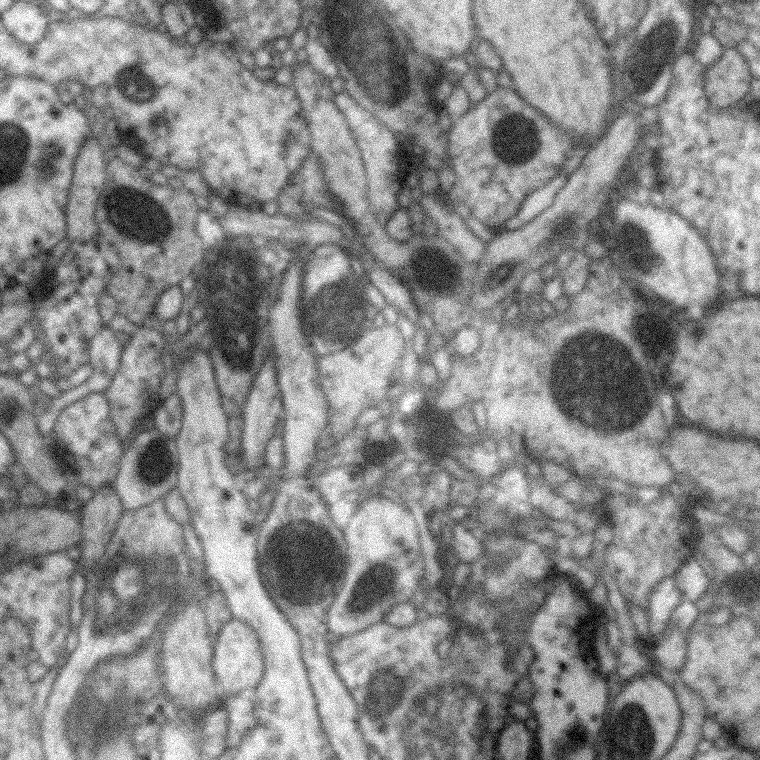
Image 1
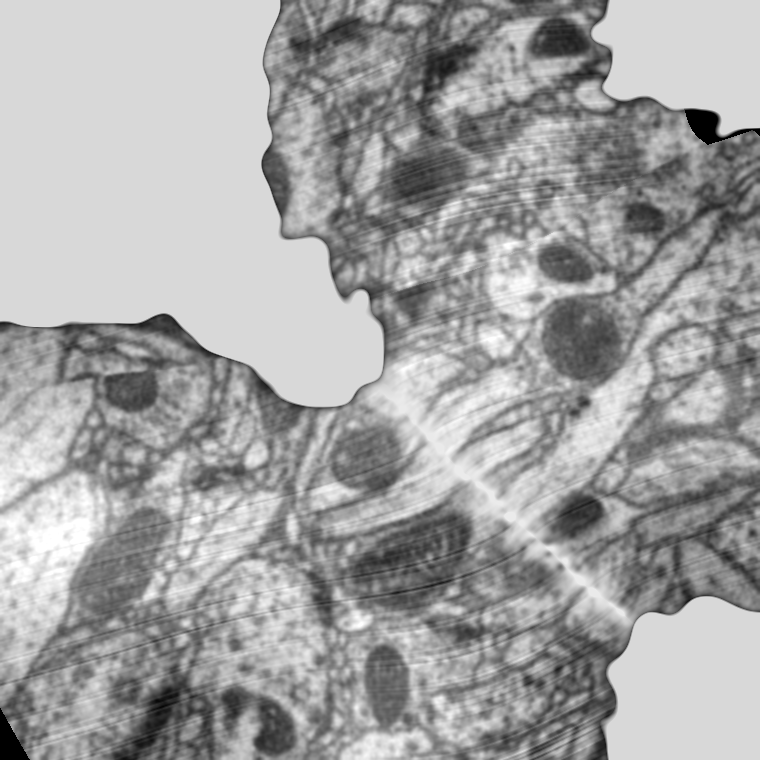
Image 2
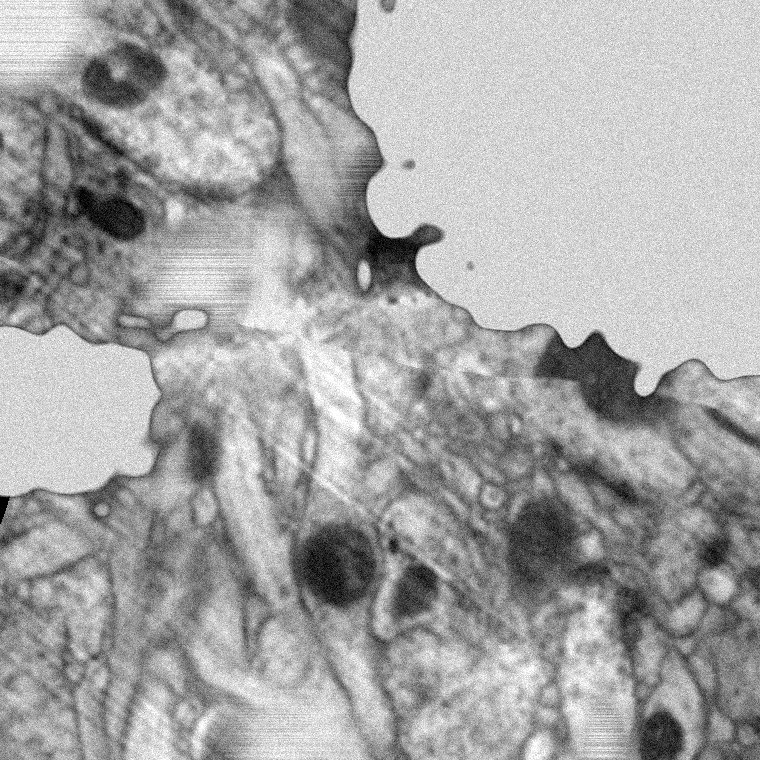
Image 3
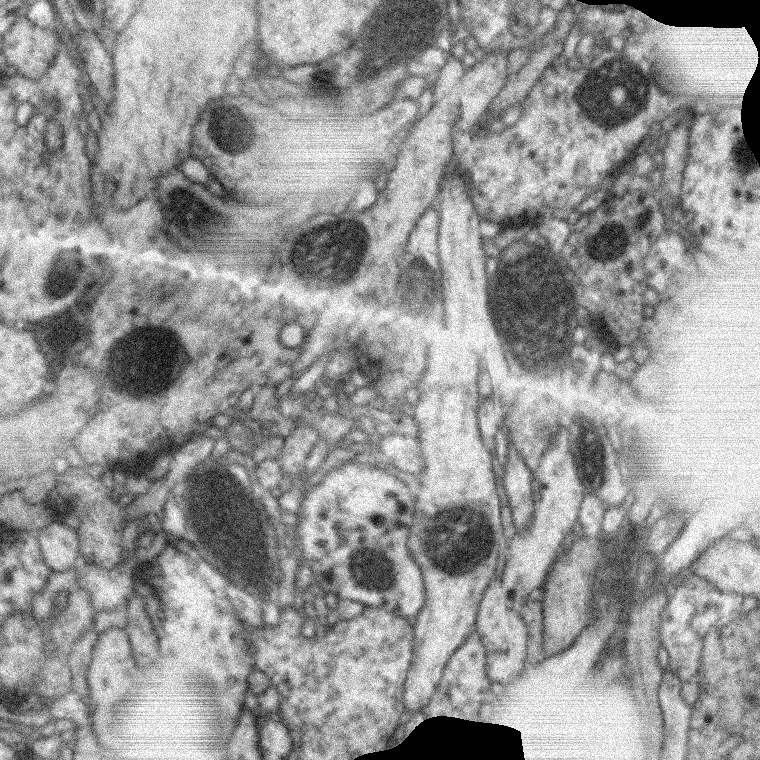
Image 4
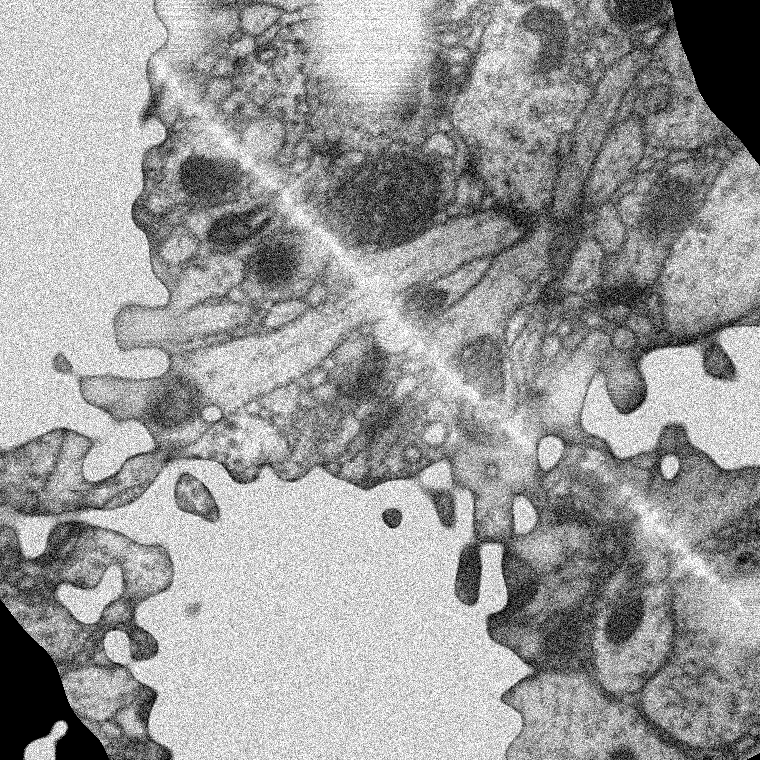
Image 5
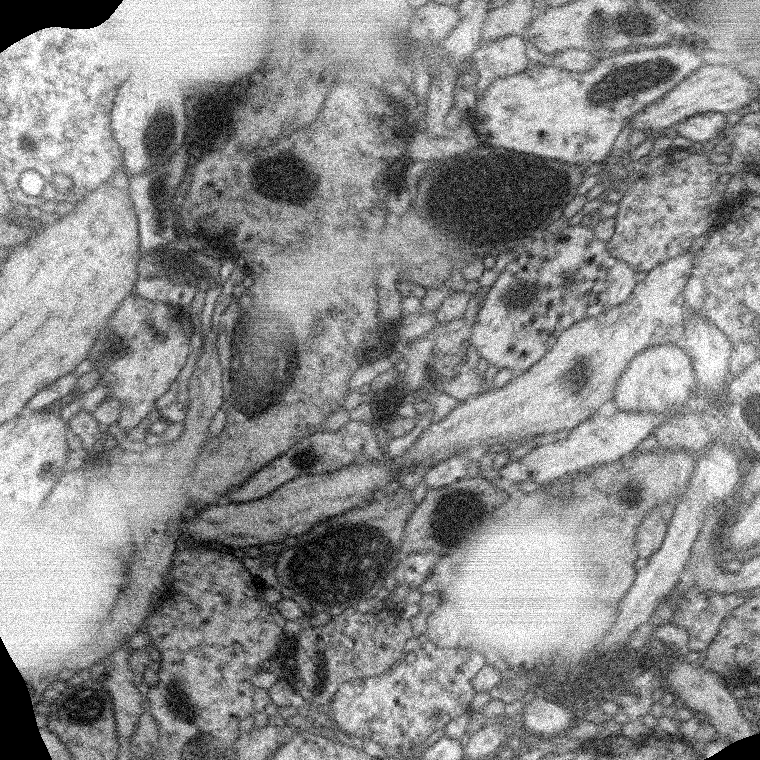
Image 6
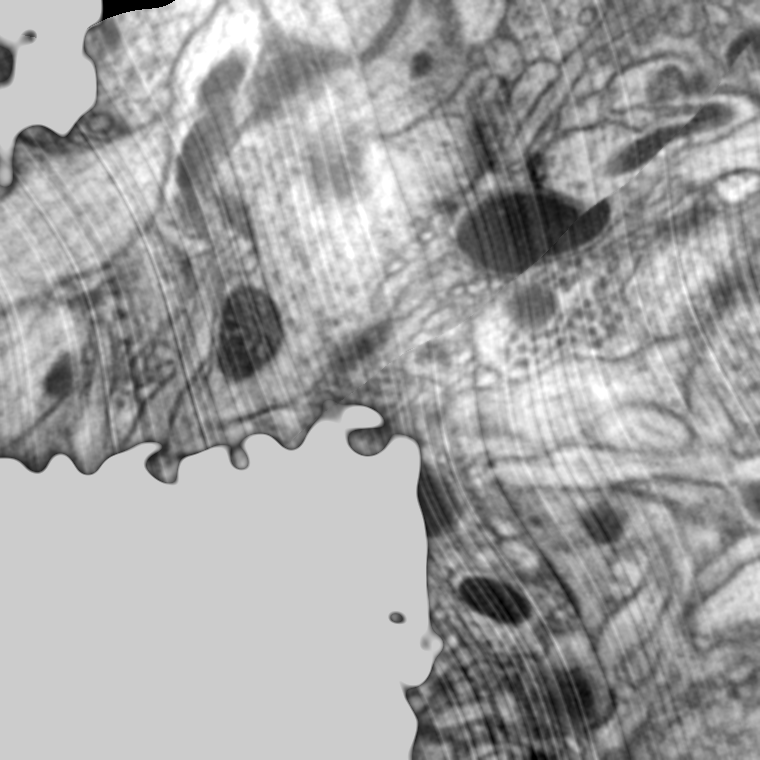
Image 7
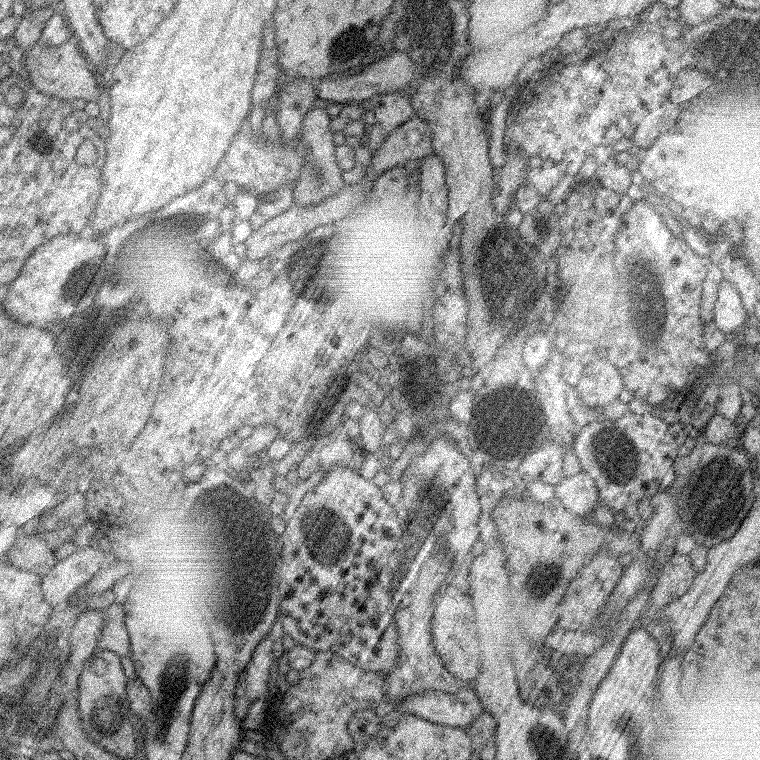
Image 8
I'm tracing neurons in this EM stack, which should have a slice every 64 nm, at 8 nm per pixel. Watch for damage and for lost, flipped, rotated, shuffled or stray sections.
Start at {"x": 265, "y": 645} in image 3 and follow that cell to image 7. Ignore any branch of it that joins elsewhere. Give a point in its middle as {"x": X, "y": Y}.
{"x": 644, "y": 428}

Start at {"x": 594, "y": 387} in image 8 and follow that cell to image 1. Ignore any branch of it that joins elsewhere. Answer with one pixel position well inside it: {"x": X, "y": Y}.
{"x": 107, "y": 352}

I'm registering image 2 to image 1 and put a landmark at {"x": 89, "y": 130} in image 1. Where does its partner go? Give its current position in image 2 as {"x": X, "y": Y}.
{"x": 337, "y": 759}

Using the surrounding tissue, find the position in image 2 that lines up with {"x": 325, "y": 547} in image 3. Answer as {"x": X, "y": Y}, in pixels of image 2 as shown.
{"x": 573, "y": 357}

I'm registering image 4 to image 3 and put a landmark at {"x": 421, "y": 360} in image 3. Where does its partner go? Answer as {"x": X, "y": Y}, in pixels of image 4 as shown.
{"x": 313, "y": 339}

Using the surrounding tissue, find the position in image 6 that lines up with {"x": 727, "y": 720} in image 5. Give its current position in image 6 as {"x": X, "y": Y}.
{"x": 52, "y": 44}

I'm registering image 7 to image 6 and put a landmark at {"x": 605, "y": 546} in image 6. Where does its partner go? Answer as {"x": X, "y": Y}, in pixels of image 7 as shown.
{"x": 578, "y": 573}

